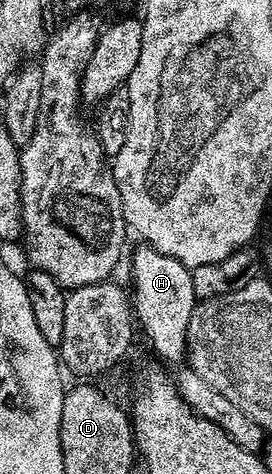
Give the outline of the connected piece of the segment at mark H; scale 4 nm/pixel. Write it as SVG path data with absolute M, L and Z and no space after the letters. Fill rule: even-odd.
M141 244L138 247L133 254L133 274L137 277L137 283L133 290L131 286L131 306L136 321L140 329L141 326L145 329L154 352L169 362L177 362L186 357L187 324L191 324L191 312L199 301L195 288L191 288L190 267L171 256L163 256L163 252L150 246Z

